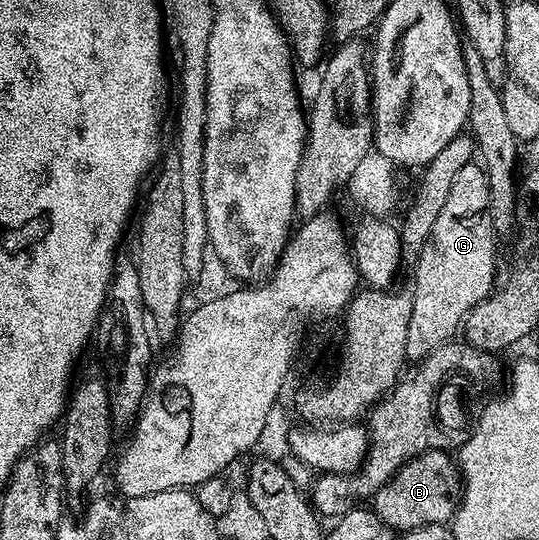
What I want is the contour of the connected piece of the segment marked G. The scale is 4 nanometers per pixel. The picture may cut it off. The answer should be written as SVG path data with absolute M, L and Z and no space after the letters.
M474 161L463 165L459 173L451 181L451 194L443 209L439 209L439 217L435 217L435 225L431 225L431 233L417 254L413 271L413 304L411 305L411 325L407 325L406 360L420 361L429 352L450 342L453 335L462 330L465 316L479 301L488 299L495 287L493 274L497 271L497 247L493 244L493 222L495 216L489 209L489 182L485 176L484 166Z

